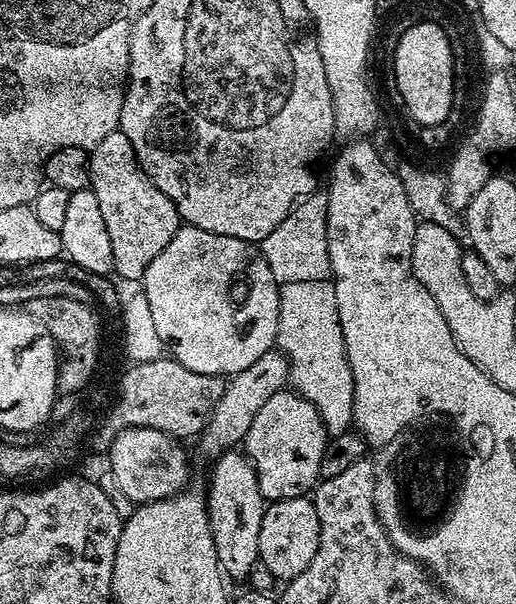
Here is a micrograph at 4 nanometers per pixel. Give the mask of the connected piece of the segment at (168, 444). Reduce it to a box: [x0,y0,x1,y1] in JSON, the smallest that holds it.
[108,427,189,506]

